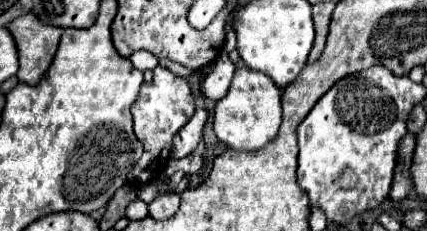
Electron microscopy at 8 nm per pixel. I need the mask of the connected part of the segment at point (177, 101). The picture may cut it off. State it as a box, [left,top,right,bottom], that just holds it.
[131,66,195,184]

